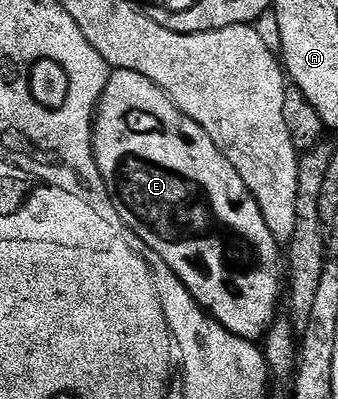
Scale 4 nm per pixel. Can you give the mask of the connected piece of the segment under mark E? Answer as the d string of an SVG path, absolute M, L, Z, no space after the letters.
M113 70L96 105L92 155L108 186L114 209L118 209L118 217L170 265L197 305L230 333L243 339L263 340L268 328L277 322L276 310L286 291L282 243L270 233L270 225L266 225L258 201L246 189L246 181L226 161L218 145L210 141L206 129L179 111L170 96L150 81L150 77L142 77L137 71Z

